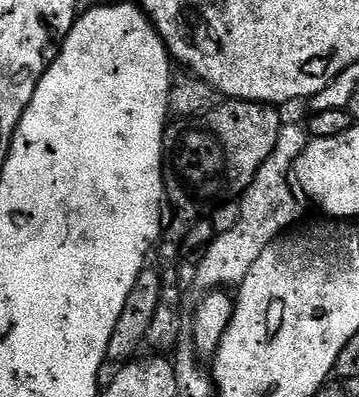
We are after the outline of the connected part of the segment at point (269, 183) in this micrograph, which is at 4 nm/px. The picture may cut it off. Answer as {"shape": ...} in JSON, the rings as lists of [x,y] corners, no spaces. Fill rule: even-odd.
{"shape":[[[286,122],[282,126],[279,141],[271,157],[263,161],[255,181],[251,181],[251,185],[239,200],[241,205],[239,221],[227,233],[216,236],[207,249],[203,261],[196,264],[195,271],[197,271],[199,286],[205,287],[204,289],[236,288],[243,281],[243,277],[251,273],[251,265],[259,261],[259,253],[263,253],[263,249],[271,246],[274,239],[286,234],[292,228],[289,226],[296,221],[297,214],[301,211],[302,200],[291,182],[291,176],[294,174],[297,158],[303,153],[306,142],[307,131],[302,124],[300,127],[297,123]]]}

